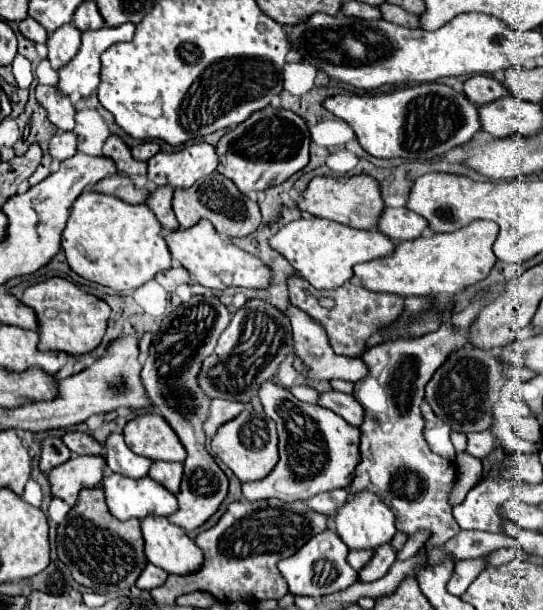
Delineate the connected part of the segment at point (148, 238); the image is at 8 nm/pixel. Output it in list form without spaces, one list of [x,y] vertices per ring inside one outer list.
[[[93,190],[83,192],[71,206],[67,226],[63,230],[61,246],[67,256],[67,264],[75,274],[89,282],[97,282],[101,286],[107,286],[115,292],[125,292],[143,286],[145,282],[153,280],[157,272],[171,268],[171,254],[167,248],[167,242],[163,238],[163,228],[159,220],[155,218],[153,210],[147,204],[127,204],[117,196],[99,194]]]

